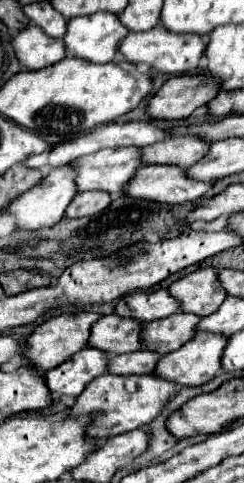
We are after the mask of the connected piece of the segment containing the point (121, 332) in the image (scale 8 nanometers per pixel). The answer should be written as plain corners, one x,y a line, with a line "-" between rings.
117,314
103,316
103,320
95,322
95,328
91,328
89,344
107,354
137,352
143,348
141,332
145,324
147,322
135,318
123,318

